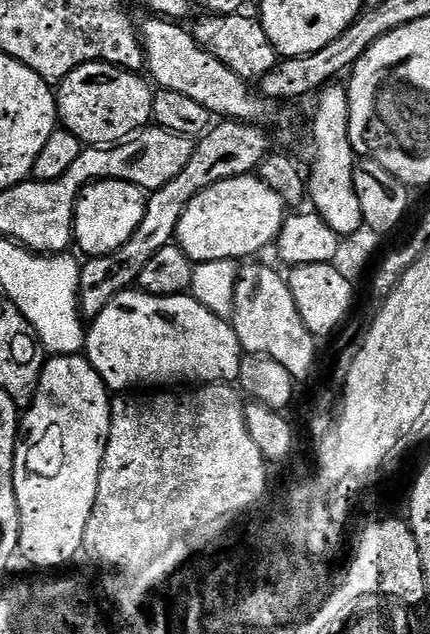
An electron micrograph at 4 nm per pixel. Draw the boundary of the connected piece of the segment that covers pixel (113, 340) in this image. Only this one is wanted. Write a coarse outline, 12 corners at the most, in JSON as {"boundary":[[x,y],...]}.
{"boundary":[[191,293],[114,296],[86,330],[109,391],[235,383],[231,321]]}

